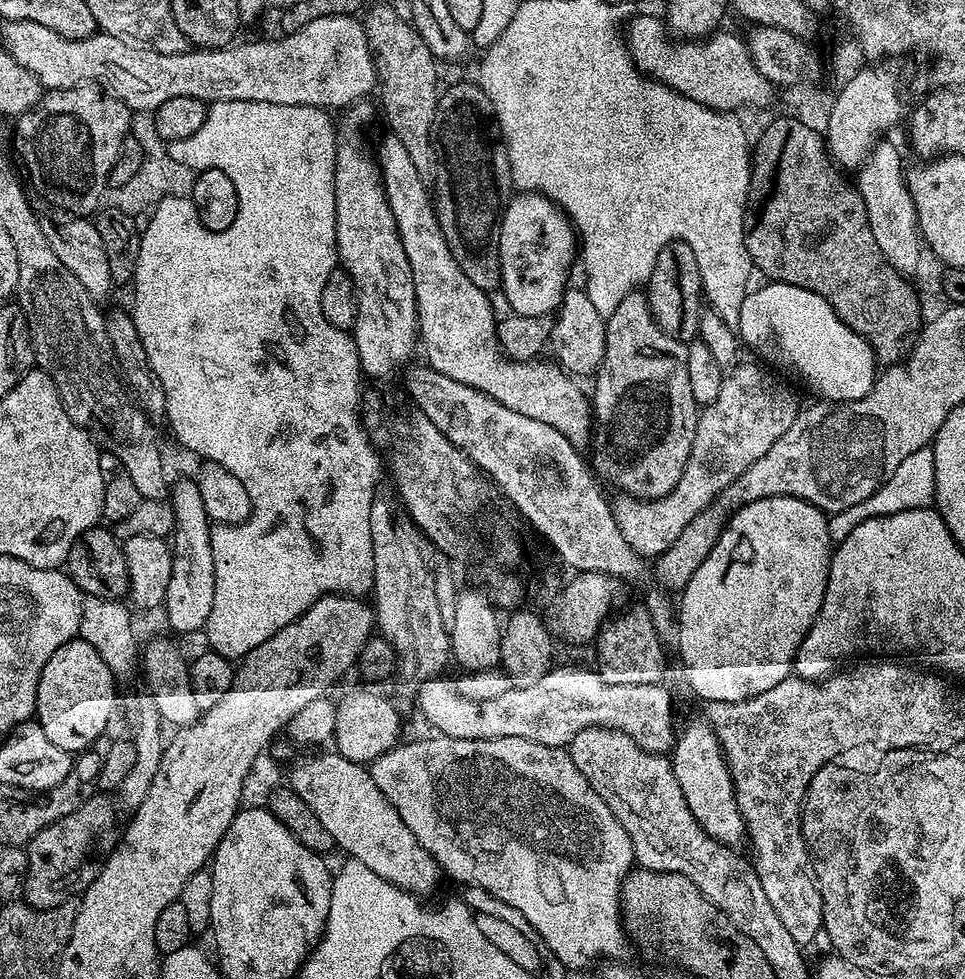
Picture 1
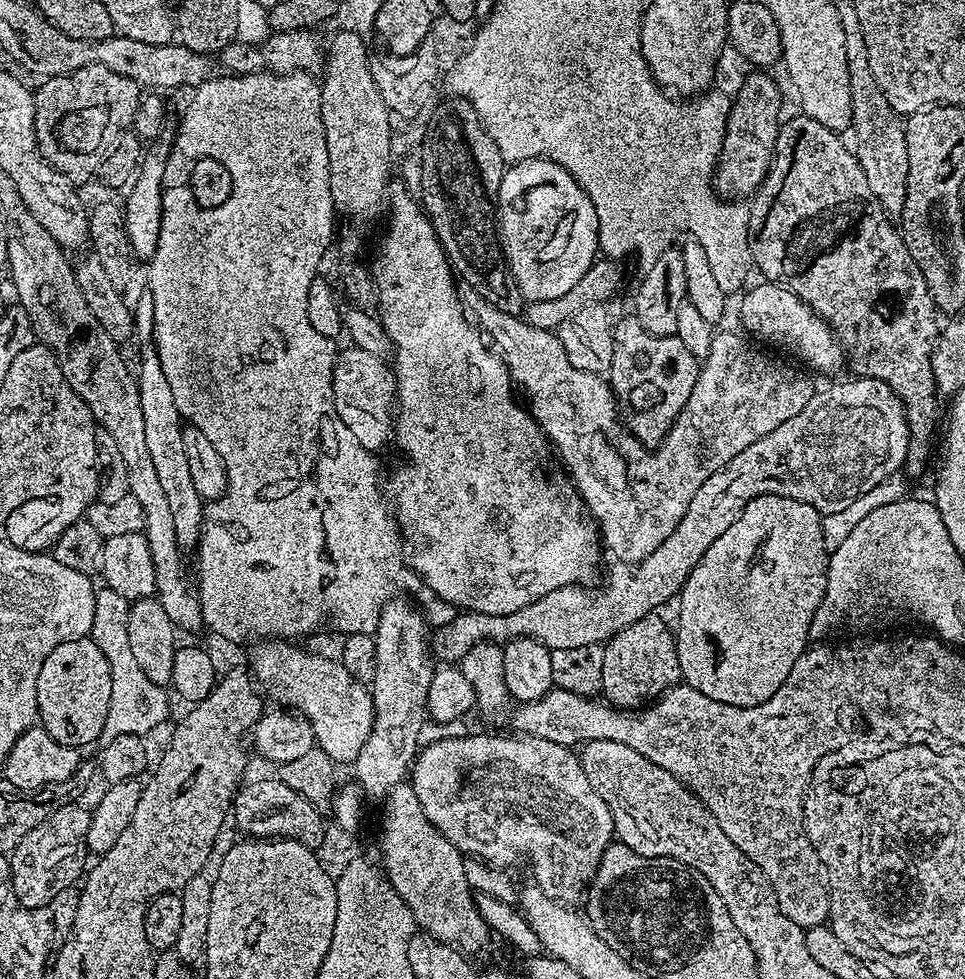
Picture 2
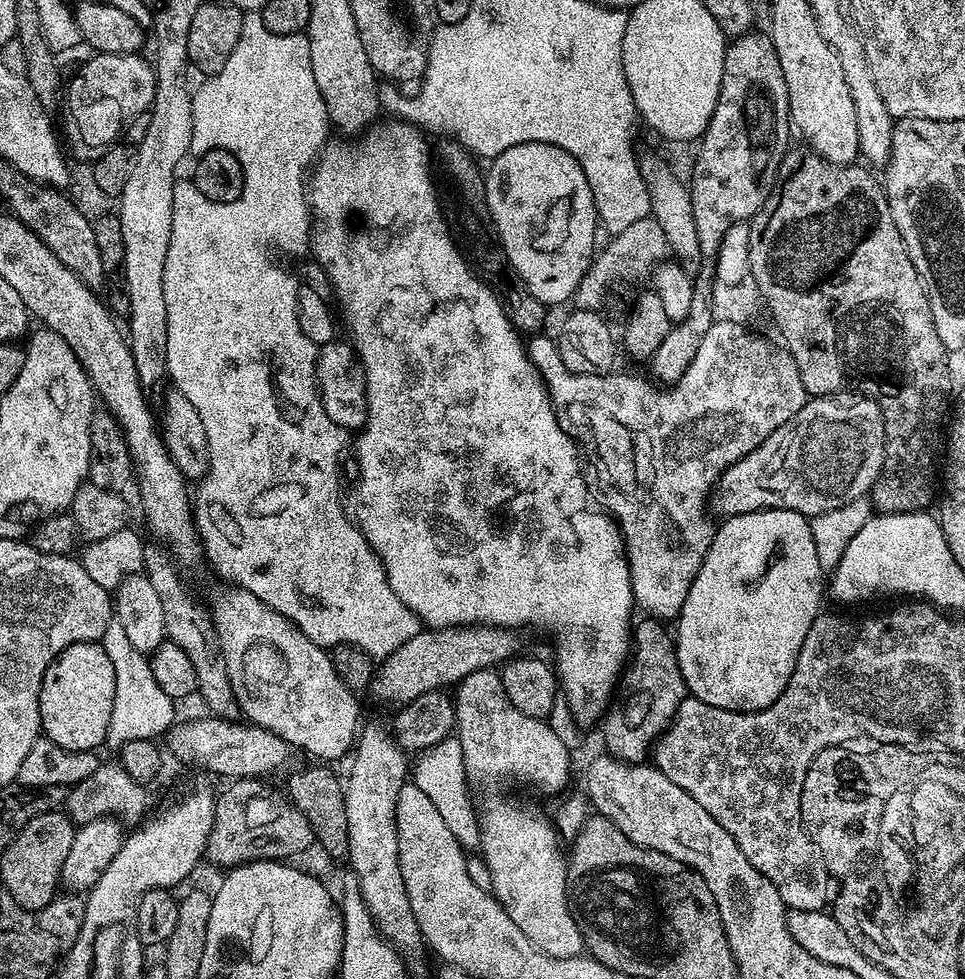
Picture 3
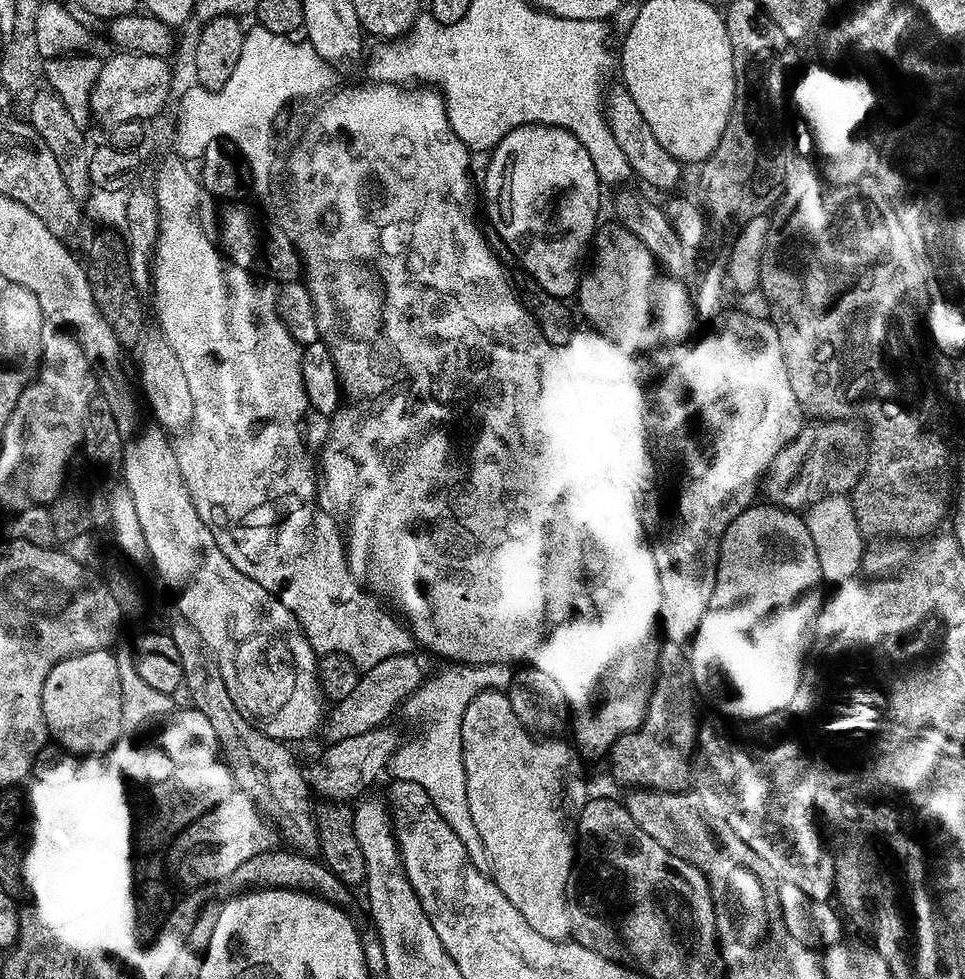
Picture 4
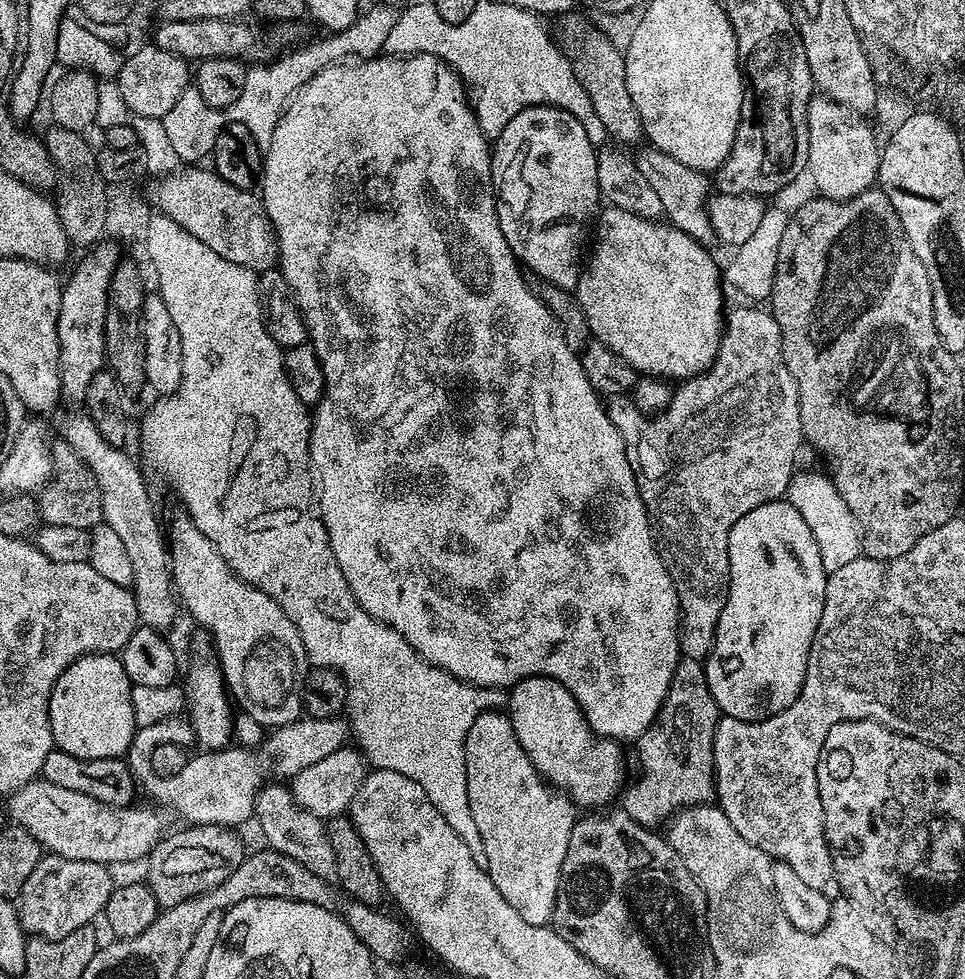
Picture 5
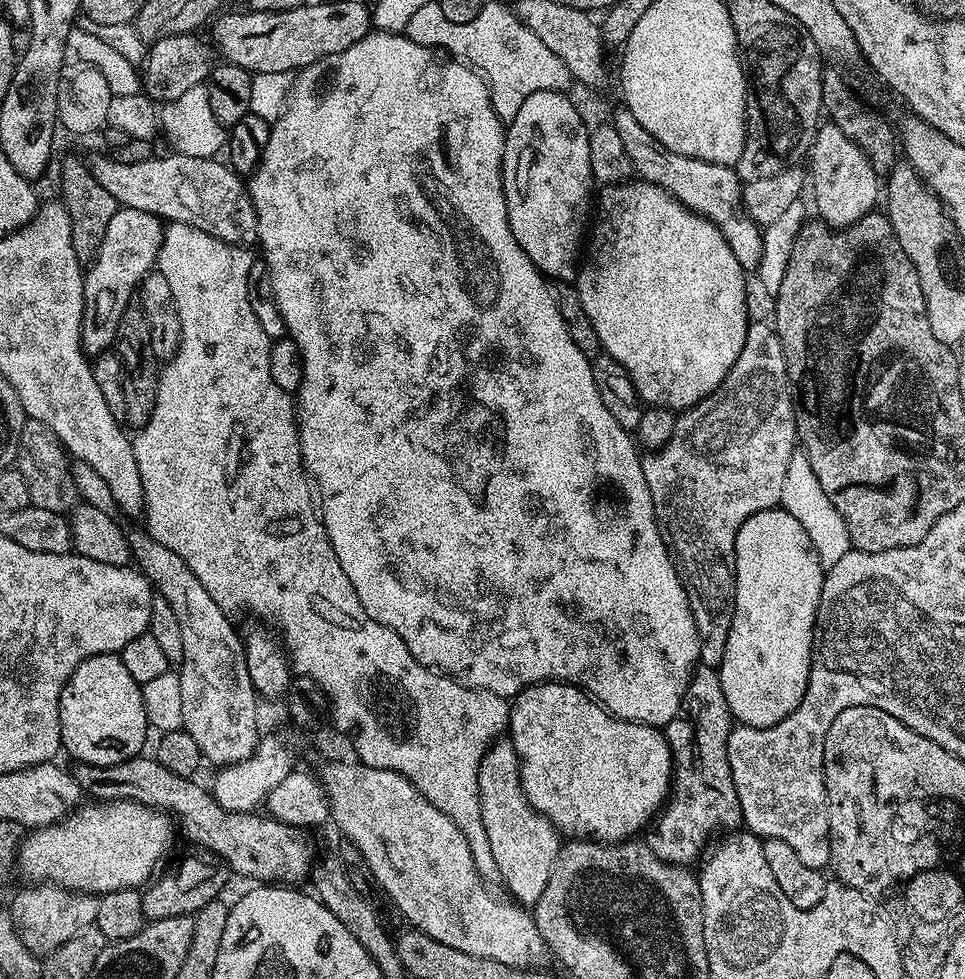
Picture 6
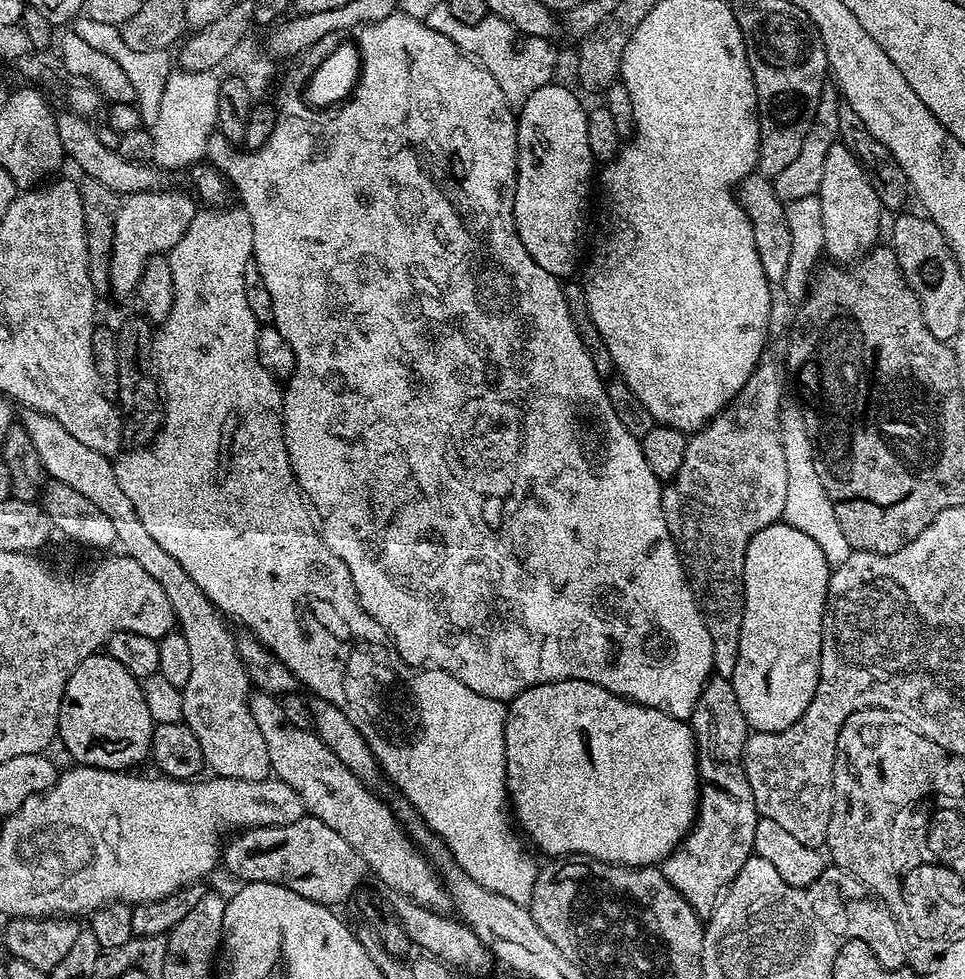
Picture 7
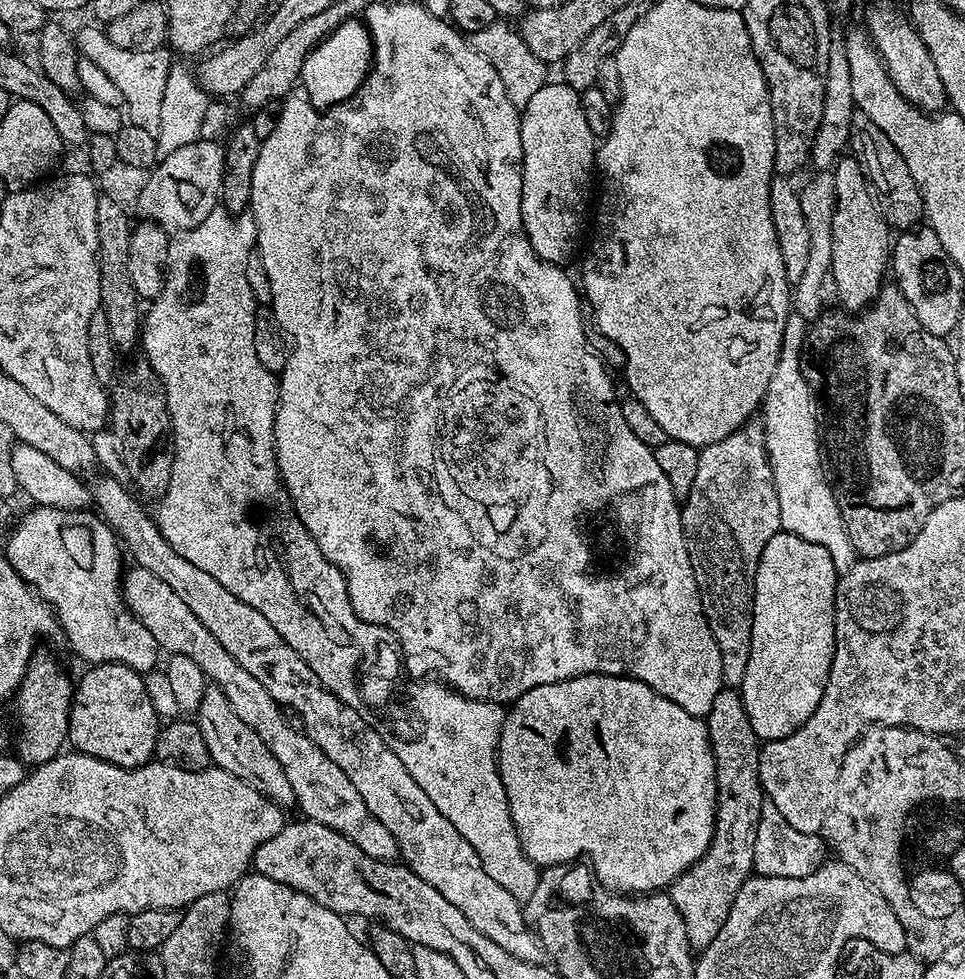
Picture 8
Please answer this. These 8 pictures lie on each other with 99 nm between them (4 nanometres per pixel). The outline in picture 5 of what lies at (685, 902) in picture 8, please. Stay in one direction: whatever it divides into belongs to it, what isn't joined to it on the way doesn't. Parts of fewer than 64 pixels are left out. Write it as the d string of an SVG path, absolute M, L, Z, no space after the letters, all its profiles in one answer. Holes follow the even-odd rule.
M681 658L674 670L674 678L670 678L670 690L663 708L655 722L635 741L641 776L633 784L631 781L618 797L619 807L630 814L634 822L656 830L671 820L679 809L694 808L715 797L714 730L721 715L714 694L710 694L703 663Z

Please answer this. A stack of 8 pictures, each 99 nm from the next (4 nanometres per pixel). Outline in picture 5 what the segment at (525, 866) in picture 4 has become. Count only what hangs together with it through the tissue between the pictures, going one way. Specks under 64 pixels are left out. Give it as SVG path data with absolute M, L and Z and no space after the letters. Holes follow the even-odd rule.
M503 711L480 713L474 726L470 726L464 757L470 812L474 814L474 823L478 826L478 834L482 834L486 850L483 867L494 886L498 886L498 894L502 894L502 898L506 898L506 902L510 902L510 906L514 906L514 910L518 910L526 922L532 926L545 926L552 918L562 862L566 858L570 834L578 819L577 805L573 804L565 792L553 788L538 774L534 762L530 762L526 750L522 750L514 734L511 719Z

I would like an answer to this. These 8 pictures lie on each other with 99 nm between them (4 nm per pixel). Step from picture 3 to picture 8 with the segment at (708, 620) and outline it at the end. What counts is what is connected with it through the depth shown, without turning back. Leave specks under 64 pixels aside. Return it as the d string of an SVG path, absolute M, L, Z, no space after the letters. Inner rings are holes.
M778 531L770 542L766 542L766 550L762 550L762 558L758 558L758 570L754 578L756 593L754 594L754 614L752 615L752 633L750 634L750 662L746 662L746 678L742 678L739 686L740 697L746 706L746 714L750 718L750 726L754 726L754 734L761 742L786 738L794 734L818 710L818 702L822 702L824 687L830 674L830 666L836 649L836 623L834 622L834 610L836 609L836 582L838 573L834 562L830 562L830 553L826 546L818 546L814 542L806 542L806 538L798 538L786 531Z

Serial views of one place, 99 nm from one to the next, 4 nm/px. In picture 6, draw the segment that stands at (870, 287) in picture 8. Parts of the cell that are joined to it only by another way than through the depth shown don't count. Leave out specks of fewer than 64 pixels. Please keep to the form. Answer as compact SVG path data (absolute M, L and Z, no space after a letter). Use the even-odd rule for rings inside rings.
M831 122L821 123L812 142L810 161L810 194L816 203L815 215L832 228L849 228L867 212L877 207L876 199L882 196L882 180L859 146Z

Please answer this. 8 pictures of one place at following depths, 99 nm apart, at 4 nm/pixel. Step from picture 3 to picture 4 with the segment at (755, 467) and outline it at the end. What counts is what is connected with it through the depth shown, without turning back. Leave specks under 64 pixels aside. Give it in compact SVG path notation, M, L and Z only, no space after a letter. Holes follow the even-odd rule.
M813 419L805 423L802 431L774 458L768 467L768 475L762 481L764 492L771 503L789 510L804 510L808 505L827 496L842 496L851 493L852 487L860 481L868 461L868 441L863 427L855 428L855 423L846 420Z

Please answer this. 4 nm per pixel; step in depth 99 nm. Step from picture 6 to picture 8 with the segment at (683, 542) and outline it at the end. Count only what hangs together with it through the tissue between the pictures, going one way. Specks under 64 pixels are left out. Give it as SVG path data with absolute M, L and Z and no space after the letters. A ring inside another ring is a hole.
M753 418L734 434L722 438L722 442L707 444L699 449L698 471L689 496L682 500L680 517L682 534L686 538L686 550L690 554L690 566L694 570L696 585L700 591L700 601L710 634L718 642L718 654L722 654L722 678L725 685L739 689L742 678L746 678L746 662L750 662L750 634L754 614L754 578L758 570L758 558L766 550L766 542L781 531L778 510L778 490L774 486L772 467L768 452L764 448L764 425Z

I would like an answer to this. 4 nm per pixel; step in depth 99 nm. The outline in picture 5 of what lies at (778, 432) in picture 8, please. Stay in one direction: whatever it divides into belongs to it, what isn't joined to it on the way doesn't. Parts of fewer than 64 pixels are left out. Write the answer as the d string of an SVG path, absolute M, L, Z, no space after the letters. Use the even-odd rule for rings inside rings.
M797 471L793 475L792 481L788 483L786 499L789 504L794 506L794 510L798 510L798 514L802 514L806 526L810 526L810 534L814 534L814 542L818 542L818 554L822 554L822 566L828 572L833 572L834 570L842 570L842 566L854 562L862 554L858 539L860 527L854 514L850 514L850 506L846 506L846 501L838 494L834 482L823 471L821 472Z

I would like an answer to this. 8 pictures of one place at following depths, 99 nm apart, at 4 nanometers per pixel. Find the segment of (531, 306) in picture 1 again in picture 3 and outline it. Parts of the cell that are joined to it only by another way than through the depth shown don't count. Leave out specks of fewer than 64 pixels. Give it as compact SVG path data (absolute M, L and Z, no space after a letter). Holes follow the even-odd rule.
M526 142L525 144L515 144L504 151L496 153L492 164L486 168L486 177L484 179L484 189L486 190L486 202L488 209L492 215L492 221L496 227L496 239L500 241L500 245L504 247L504 257L508 260L508 265L511 266L518 274L518 278L522 278L522 282L530 290L530 294L534 294L534 298L538 298L545 306L552 304L564 304L573 299L575 290L582 278L587 274L588 268L591 266L594 253L597 251L596 246L596 226L598 228L598 213L596 203L594 202L594 194L592 193L592 181L589 173L582 170L582 166L575 158L572 157L566 150L562 150L553 144L546 142Z

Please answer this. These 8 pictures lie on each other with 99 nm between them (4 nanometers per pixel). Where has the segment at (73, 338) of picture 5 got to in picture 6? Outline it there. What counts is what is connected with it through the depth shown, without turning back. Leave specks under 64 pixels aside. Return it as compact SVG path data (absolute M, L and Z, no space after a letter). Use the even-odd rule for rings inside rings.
M121 206L117 207L114 218L110 218L100 252L90 261L84 273L80 346L89 357L95 358L115 345L122 310L133 303L140 283L157 267L165 227L165 221L152 213Z

